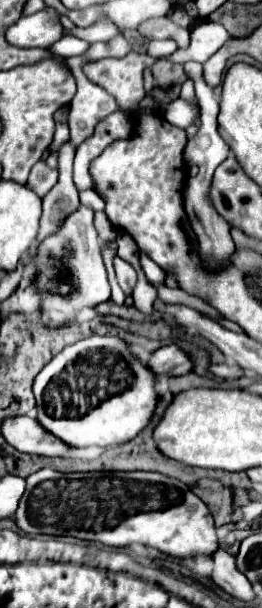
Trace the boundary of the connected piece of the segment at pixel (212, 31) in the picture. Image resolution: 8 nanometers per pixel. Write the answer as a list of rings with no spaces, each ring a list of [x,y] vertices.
[[[204,22],[204,24],[200,24],[200,26],[196,26],[194,30],[192,30],[192,34],[190,34],[190,46],[188,46],[188,50],[182,50],[182,52],[188,52],[188,58],[184,60],[184,62],[188,62],[188,60],[192,60],[192,62],[200,62],[200,64],[204,64],[212,54],[216,54],[228,40],[230,40],[232,36],[224,30],[224,26],[220,26],[220,24],[214,24],[214,22]]]

